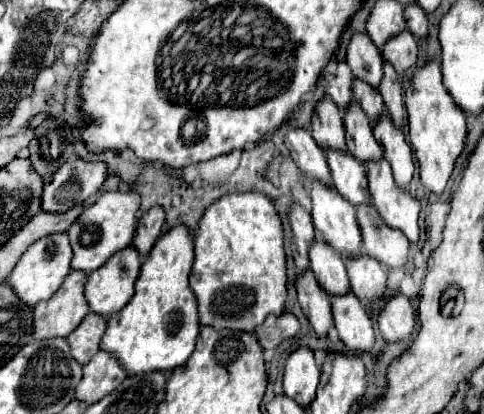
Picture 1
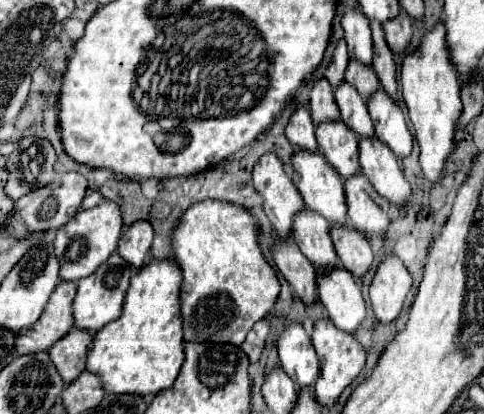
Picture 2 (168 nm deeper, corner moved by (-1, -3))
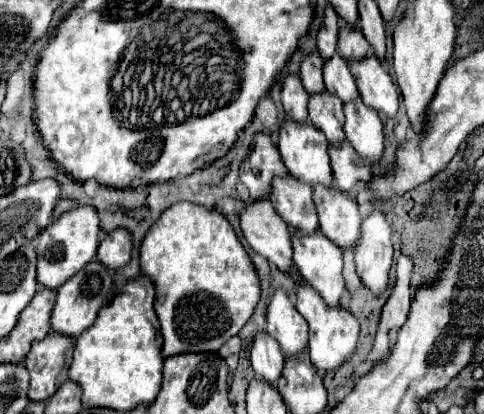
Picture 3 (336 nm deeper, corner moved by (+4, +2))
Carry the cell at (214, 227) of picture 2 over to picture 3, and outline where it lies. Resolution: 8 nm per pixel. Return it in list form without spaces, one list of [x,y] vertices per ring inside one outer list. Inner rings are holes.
[[[176,202],[174,206],[170,206],[168,210],[162,212],[162,216],[154,222],[154,226],[148,230],[148,234],[144,236],[142,244],[140,244],[140,262],[142,262],[142,274],[150,276],[156,284],[156,316],[160,320],[160,328],[162,328],[162,338],[164,338],[164,356],[172,356],[176,352],[216,352],[220,350],[220,346],[230,340],[232,336],[236,336],[242,326],[248,322],[248,318],[252,316],[258,300],[260,300],[260,278],[256,272],[256,266],[252,264],[250,256],[246,254],[244,246],[238,242],[238,236],[232,228],[232,224],[228,222],[228,218],[224,214],[220,214],[214,208],[204,208],[200,204],[194,202]]]

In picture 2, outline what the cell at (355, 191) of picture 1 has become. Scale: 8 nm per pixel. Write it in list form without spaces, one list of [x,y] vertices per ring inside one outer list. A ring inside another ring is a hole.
[[[323,121],[315,133],[321,153],[343,179],[359,171],[359,139],[343,121]]]

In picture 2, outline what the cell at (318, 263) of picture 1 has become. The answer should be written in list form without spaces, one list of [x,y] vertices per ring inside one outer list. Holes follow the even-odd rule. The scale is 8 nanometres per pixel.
[[[303,209],[293,219],[293,241],[313,265],[335,265],[337,253],[331,243],[329,223],[317,213]]]

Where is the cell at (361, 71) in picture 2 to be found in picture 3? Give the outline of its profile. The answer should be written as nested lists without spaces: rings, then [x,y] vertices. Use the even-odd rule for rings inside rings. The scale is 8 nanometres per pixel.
[[[340,28],[340,38],[338,38],[338,52],[346,62],[360,62],[368,56],[370,44],[364,40],[360,30],[354,28]]]

